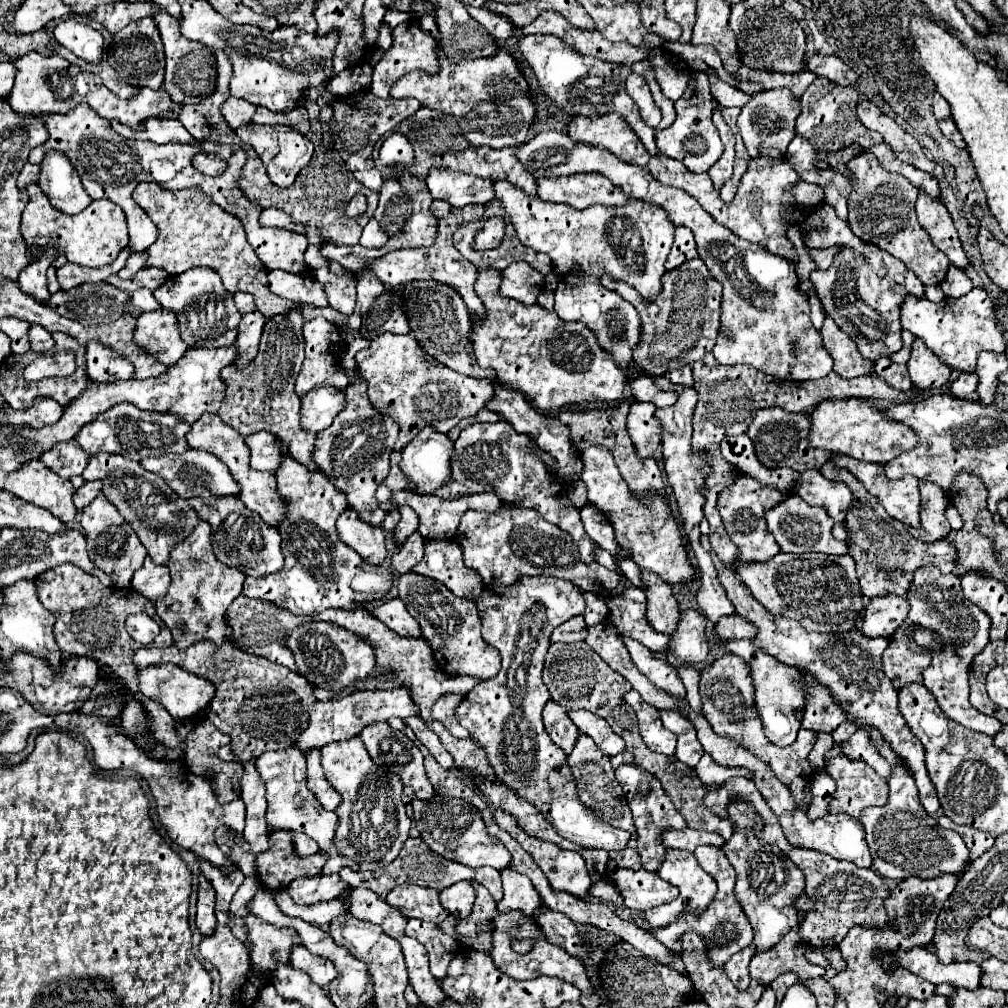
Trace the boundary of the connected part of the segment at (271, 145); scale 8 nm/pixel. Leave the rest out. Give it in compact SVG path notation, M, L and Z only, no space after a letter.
M246 124L246 126L240 126L236 130L236 134L242 142L250 144L258 152L258 156L262 158L262 162L268 170L268 176L270 176L272 184L276 184L280 188L288 188L294 182L294 178L298 176L302 166L308 164L308 160L312 158L312 152L314 152L312 142L304 134L298 134L298 130L290 130L286 126Z

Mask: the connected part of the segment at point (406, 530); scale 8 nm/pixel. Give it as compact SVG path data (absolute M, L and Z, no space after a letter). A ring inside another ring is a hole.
M396 506L400 510L400 522L396 524L396 530L392 532L392 538L394 538L394 544L396 548L400 548L408 536L412 536L414 532L418 532L418 514L410 508L410 506Z

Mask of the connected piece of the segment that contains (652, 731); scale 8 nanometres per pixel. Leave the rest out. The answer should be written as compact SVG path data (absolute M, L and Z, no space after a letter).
M630 690L626 694L626 702L636 712L638 726L640 726L640 736L642 736L644 744L652 752L658 752L658 754L664 754L664 756L672 756L674 750L676 750L676 734L662 726L658 710L654 710L650 704L646 704L636 690Z

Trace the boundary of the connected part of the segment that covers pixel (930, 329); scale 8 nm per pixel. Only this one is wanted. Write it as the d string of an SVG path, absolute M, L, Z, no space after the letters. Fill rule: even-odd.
M972 288L962 298L946 298L938 304L926 298L906 296L906 304L902 304L902 328L922 338L940 362L956 372L974 372L976 358L982 350L1004 352L1006 348L1004 338L996 328L994 304L982 288Z

